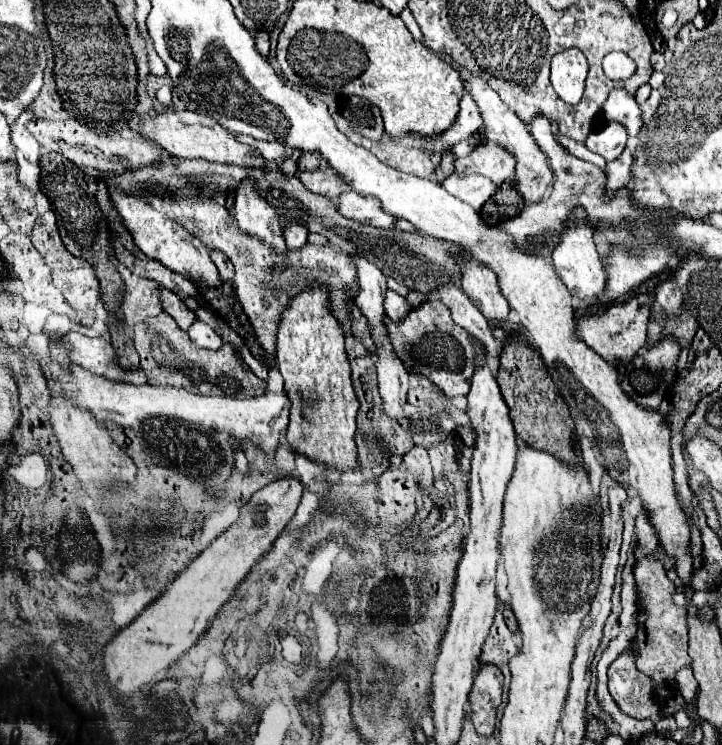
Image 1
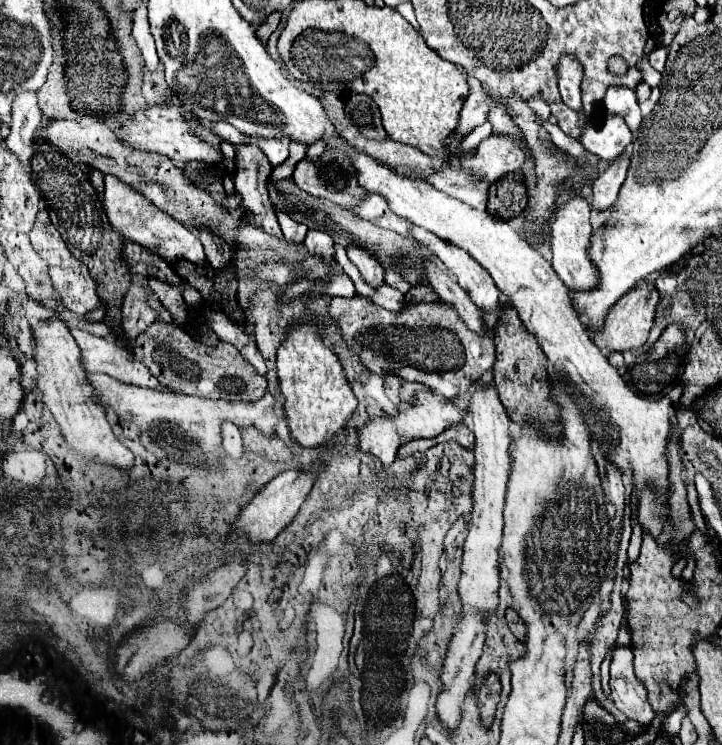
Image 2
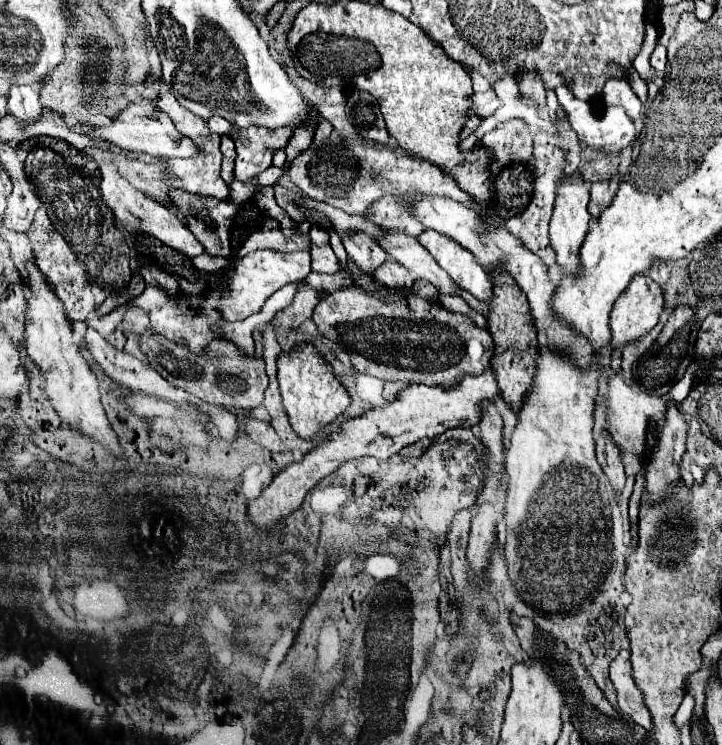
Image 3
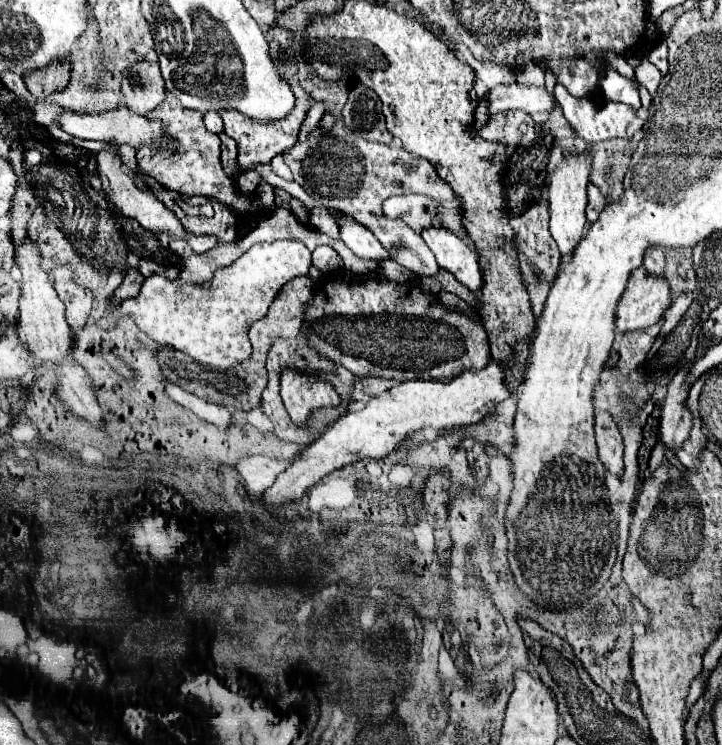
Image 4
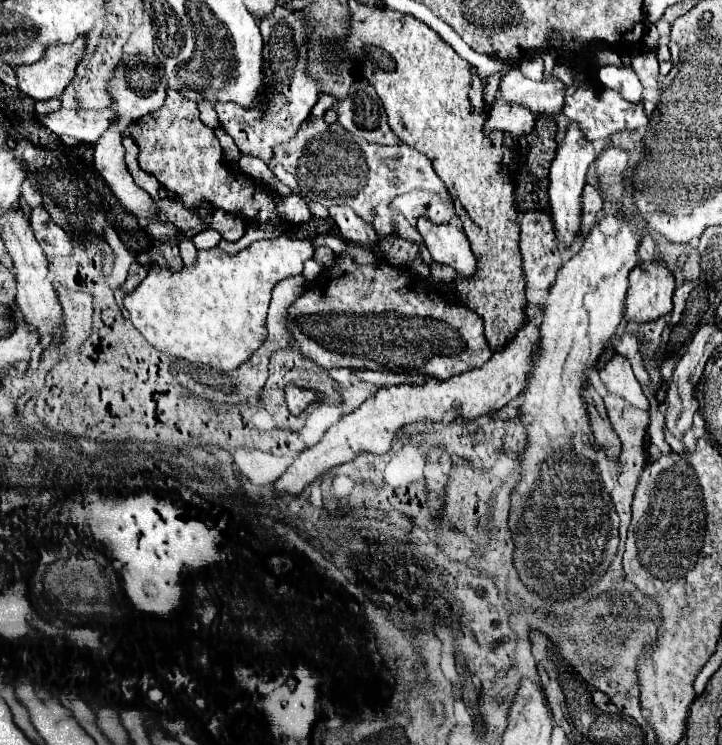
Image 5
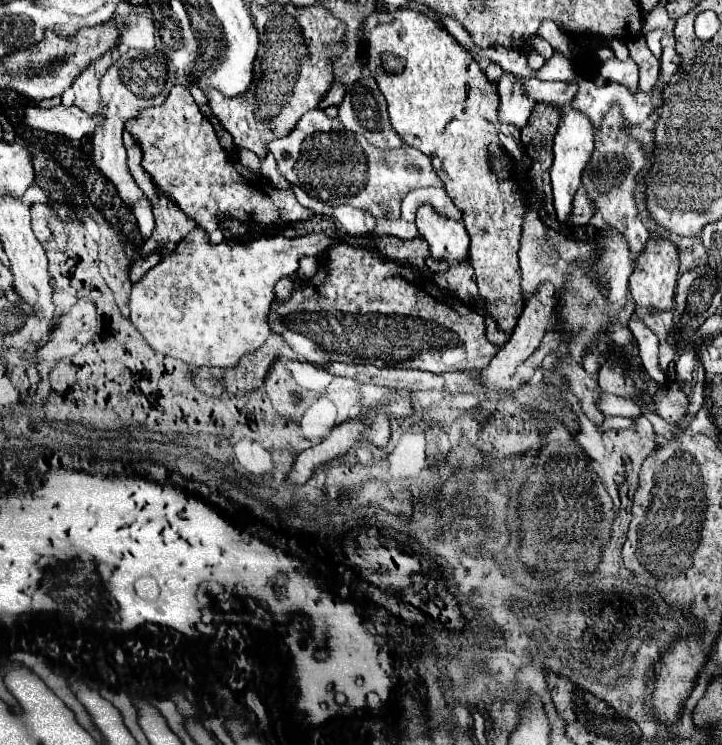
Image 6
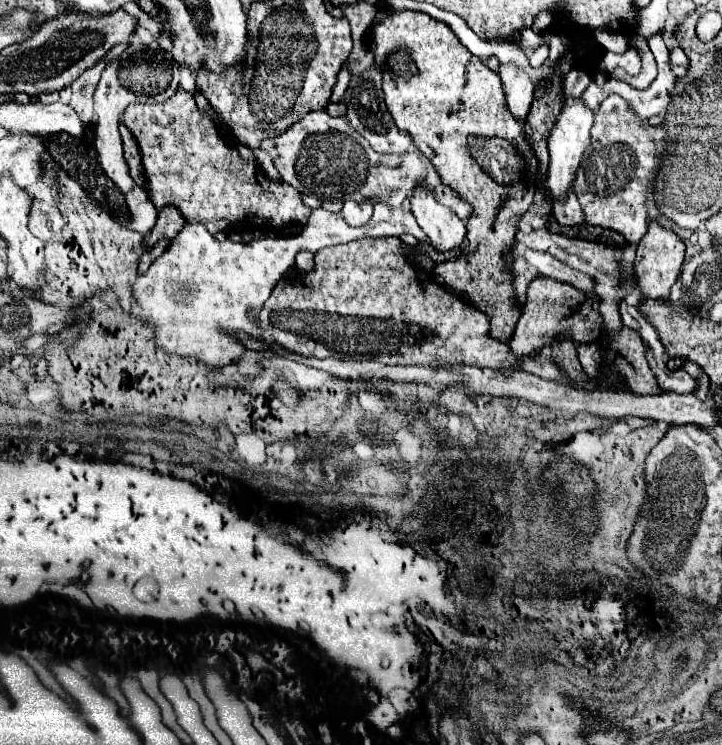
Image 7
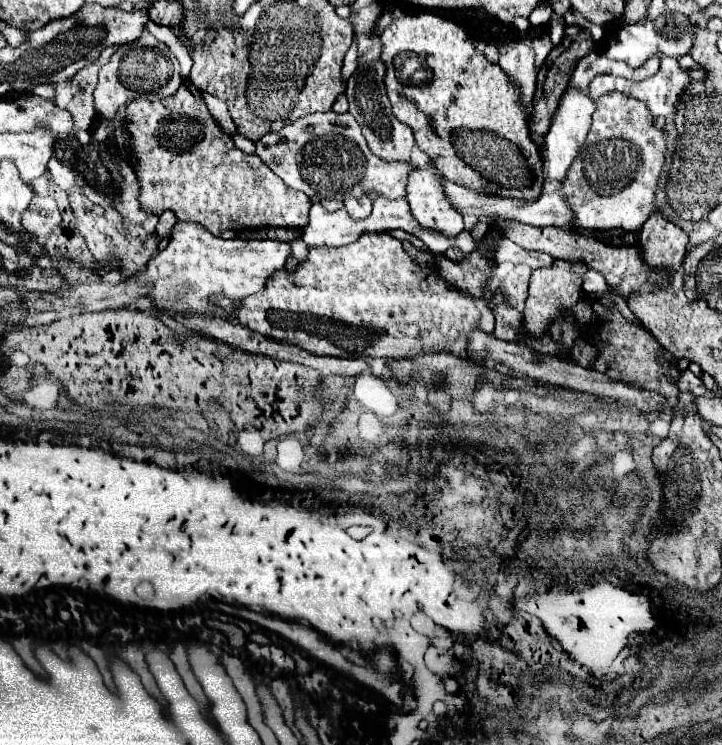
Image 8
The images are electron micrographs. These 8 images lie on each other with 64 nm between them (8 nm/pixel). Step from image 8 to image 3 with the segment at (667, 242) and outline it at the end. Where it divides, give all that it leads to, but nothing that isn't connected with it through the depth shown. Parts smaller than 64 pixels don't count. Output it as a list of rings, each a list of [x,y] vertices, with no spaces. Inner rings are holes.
[[[636,276],[632,284],[624,290],[624,294],[616,300],[612,312],[610,312],[610,328],[612,328],[612,340],[610,346],[618,348],[620,344],[632,344],[642,340],[658,322],[658,316],[662,312],[662,290],[660,286],[648,278],[648,276]]]

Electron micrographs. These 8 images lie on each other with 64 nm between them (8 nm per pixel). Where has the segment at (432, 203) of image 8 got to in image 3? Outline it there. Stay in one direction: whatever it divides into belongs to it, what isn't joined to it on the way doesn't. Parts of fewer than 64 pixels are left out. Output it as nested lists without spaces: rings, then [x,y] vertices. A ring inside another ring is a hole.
[[[424,230],[418,236],[418,242],[428,248],[428,252],[436,258],[436,262],[454,278],[454,282],[470,292],[480,302],[490,304],[494,296],[494,284],[490,280],[490,274],[480,268],[472,252],[456,244],[452,238],[438,234],[434,230]]]

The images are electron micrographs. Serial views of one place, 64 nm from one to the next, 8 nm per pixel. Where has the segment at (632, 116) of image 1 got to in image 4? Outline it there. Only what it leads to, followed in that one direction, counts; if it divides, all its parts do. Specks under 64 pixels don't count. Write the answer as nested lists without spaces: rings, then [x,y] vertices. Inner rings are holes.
[[[606,68],[602,72],[600,86],[602,86],[602,90],[604,90],[608,100],[620,100],[620,102],[628,104],[630,108],[640,110],[640,96],[638,96],[636,84],[632,80],[620,76],[616,70]]]

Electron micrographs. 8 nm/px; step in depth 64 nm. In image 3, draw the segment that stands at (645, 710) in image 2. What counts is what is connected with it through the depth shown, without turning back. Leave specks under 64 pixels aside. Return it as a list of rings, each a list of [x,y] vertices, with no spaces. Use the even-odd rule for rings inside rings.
[[[622,648],[620,654],[610,664],[610,680],[616,690],[618,708],[624,716],[640,724],[642,728],[652,728],[652,716],[644,704],[644,694],[634,682],[632,676],[632,664],[630,664],[630,650]]]

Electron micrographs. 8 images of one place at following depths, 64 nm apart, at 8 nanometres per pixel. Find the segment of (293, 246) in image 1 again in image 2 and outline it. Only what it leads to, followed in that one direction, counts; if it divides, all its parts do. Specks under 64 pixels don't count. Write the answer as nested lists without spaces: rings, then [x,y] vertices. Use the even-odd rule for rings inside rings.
[[[272,204],[272,206],[276,214],[278,214],[278,222],[282,224],[282,232],[284,232],[286,242],[292,242],[292,244],[302,244],[302,242],[304,242],[304,238],[306,238],[308,228],[306,228],[306,226],[302,226],[302,224],[298,224],[298,222],[294,222],[290,216],[282,214],[282,211],[278,210],[274,204]]]

